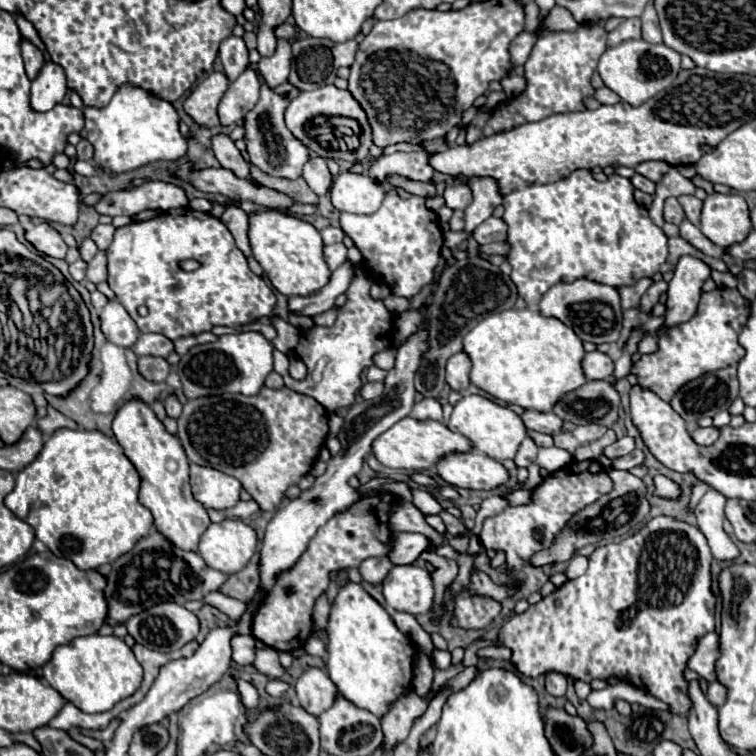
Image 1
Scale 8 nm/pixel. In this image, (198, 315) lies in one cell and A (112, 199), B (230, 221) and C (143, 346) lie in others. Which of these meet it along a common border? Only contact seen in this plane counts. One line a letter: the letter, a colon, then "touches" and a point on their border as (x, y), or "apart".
A: touches (174, 208)
B: touches (233, 238)
C: touches (158, 333)

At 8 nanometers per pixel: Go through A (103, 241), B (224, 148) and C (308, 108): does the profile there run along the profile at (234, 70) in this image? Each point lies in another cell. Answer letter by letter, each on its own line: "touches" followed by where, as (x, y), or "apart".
A: apart
B: apart
C: apart

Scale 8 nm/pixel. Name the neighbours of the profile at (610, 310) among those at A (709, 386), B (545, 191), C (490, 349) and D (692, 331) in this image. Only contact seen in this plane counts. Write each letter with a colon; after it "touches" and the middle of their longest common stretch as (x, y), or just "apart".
A: apart
B: touches (574, 281)
C: touches (562, 323)
D: apart

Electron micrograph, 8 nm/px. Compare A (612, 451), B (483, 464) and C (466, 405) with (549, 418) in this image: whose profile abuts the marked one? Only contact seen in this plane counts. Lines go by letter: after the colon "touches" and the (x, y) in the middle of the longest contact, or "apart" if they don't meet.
A: apart
B: apart
C: touches (523, 422)

